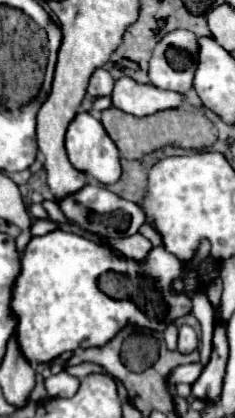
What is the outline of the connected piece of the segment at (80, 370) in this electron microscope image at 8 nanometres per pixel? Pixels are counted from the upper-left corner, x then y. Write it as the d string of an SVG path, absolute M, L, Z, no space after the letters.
M80 363L80 365L76 365L76 367L70 367L70 369L66 369L70 375L74 375L74 377L86 377L86 375L90 375L90 373L104 373L104 369L100 367L100 365L96 365L96 363Z

